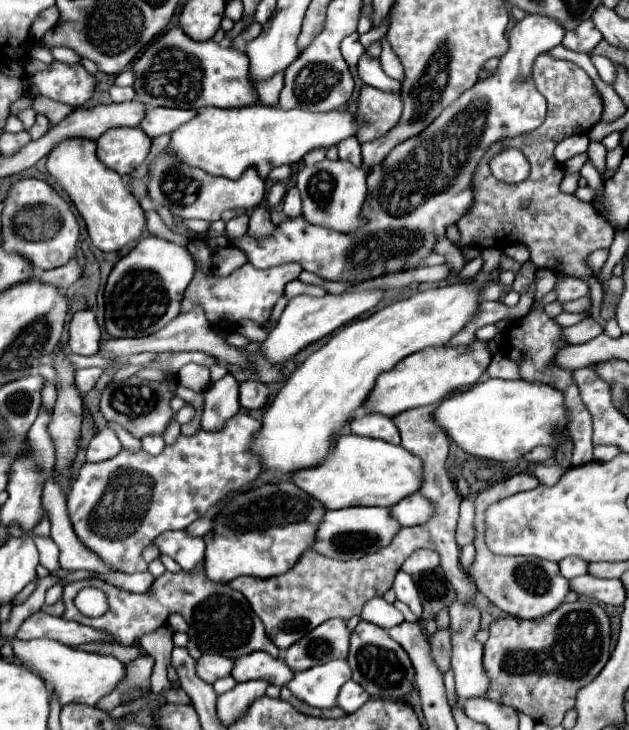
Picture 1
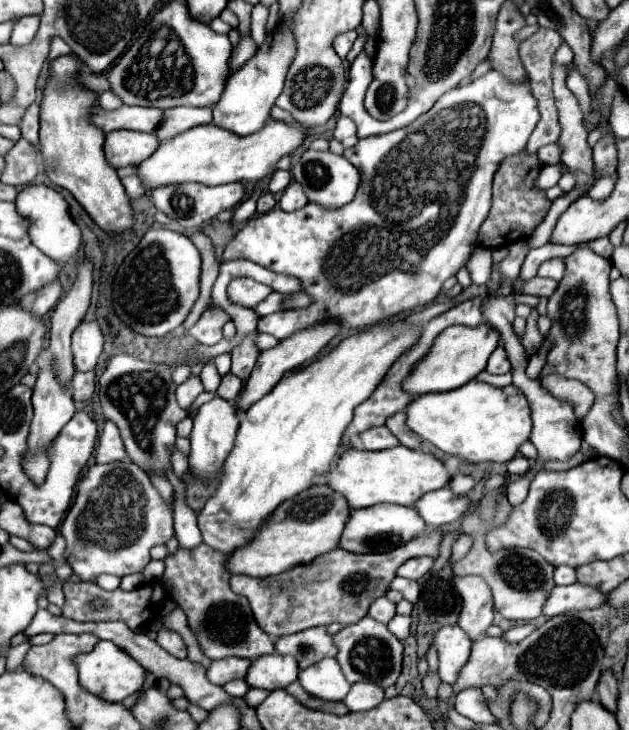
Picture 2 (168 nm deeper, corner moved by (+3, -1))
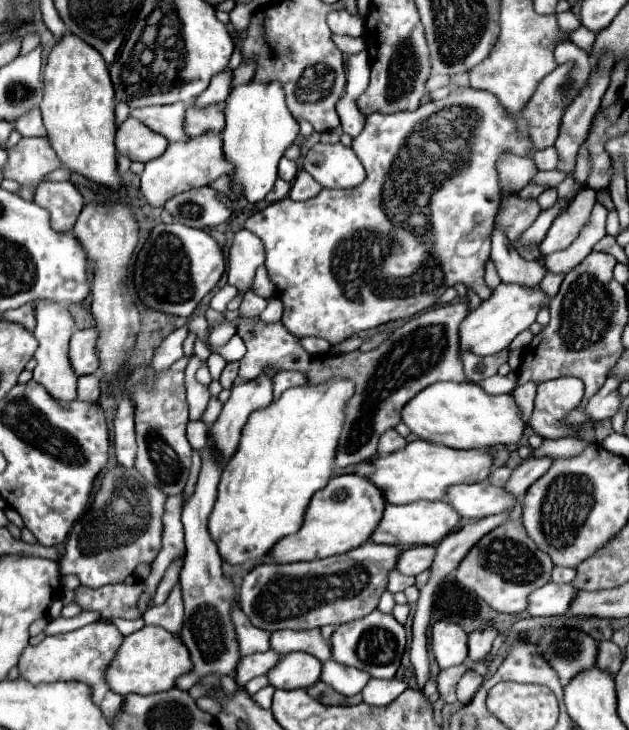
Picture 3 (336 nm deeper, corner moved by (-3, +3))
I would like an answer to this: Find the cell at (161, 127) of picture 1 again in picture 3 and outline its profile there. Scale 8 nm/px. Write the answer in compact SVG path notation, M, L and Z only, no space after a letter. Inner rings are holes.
M210 104L206 108L190 106L186 110L184 130L188 136L202 136L206 132L222 132L224 130L224 106L226 104Z

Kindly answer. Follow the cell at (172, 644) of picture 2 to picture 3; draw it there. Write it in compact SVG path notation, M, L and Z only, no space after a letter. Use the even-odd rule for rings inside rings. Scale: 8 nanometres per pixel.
M176 584L168 596L168 600L162 606L152 606L144 612L144 622L146 624L154 624L154 626L162 626L172 634L180 636L180 628L184 622L184 608L182 608L182 594L180 594L180 586Z

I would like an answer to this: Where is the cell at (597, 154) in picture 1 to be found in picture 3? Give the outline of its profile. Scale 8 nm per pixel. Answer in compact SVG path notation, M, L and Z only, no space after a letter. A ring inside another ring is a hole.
M581 25L578 29L571 32L569 37L572 42L589 54L595 42L596 33Z

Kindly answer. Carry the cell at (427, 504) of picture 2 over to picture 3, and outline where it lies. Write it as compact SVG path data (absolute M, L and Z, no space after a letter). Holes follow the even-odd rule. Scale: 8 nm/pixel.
M490 482L452 486L444 500L450 502L456 512L468 520L480 520L504 510L512 510L518 502L514 496L510 496L510 492L492 486Z

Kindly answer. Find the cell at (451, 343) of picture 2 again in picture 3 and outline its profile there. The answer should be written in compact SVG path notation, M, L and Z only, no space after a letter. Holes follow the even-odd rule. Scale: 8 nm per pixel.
M500 284L488 300L480 304L478 310L470 312L464 322L460 324L460 350L466 348L478 356L488 356L502 352L510 346L510 342L526 330L532 322L536 322L536 316L542 308L546 308L550 302L550 296L542 292L542 288L522 288L518 284Z

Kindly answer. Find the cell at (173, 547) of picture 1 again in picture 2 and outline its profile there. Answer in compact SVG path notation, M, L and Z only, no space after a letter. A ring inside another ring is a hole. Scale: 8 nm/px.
M172 470L166 472L170 484L174 486L176 492L176 508L174 508L174 538L178 540L178 548L192 550L202 544L200 530L196 526L196 514L184 504L184 486L176 478Z

